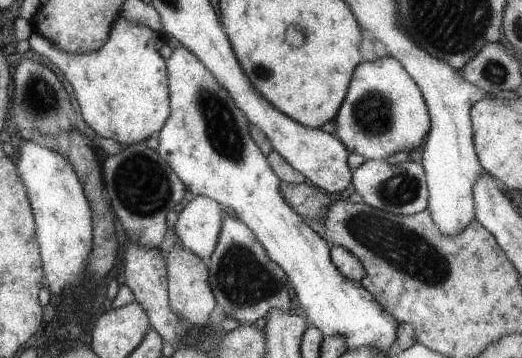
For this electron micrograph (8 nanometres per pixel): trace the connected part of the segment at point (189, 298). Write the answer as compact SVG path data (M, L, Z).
M169 249L165 254L167 261L168 297L171 309L187 321L191 327L208 325L211 312L215 309L216 301L213 291L209 286L208 265L204 259L199 259L191 251L186 249Z

